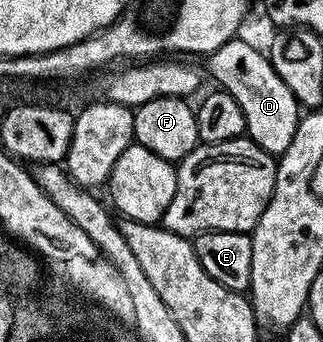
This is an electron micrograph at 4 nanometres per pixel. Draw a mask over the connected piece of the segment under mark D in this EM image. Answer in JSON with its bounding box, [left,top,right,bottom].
[208,36,301,156]

